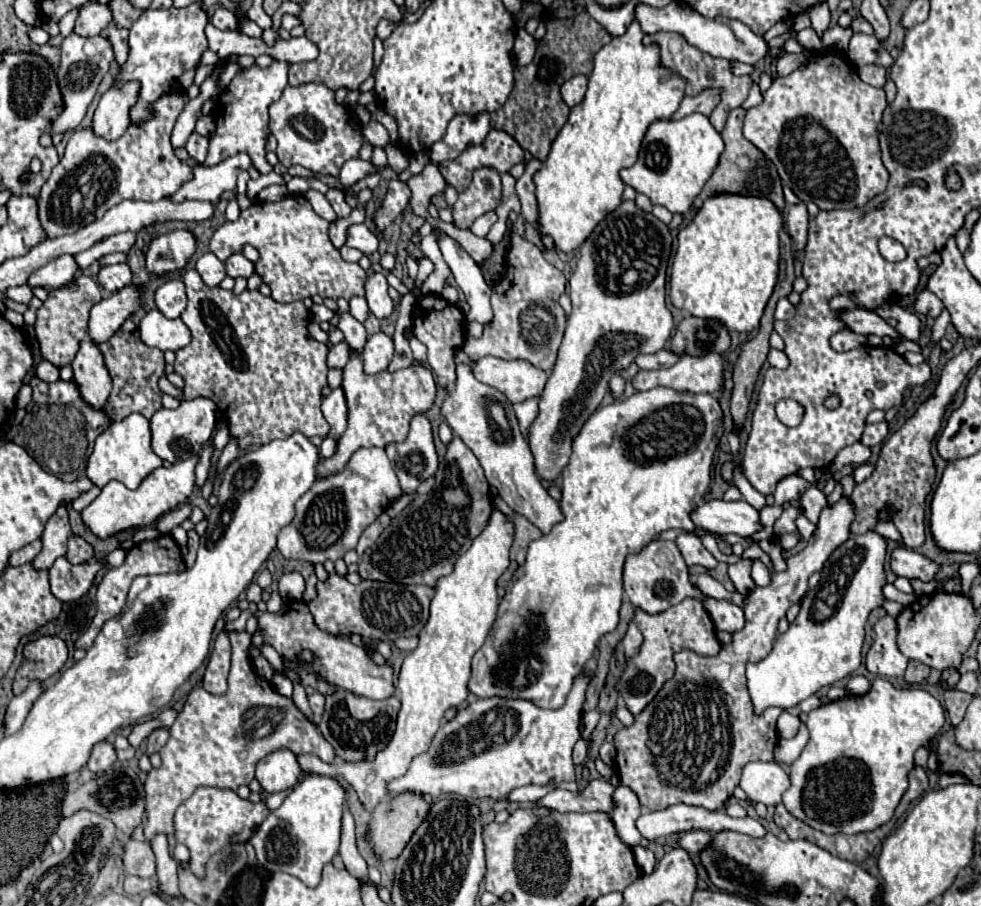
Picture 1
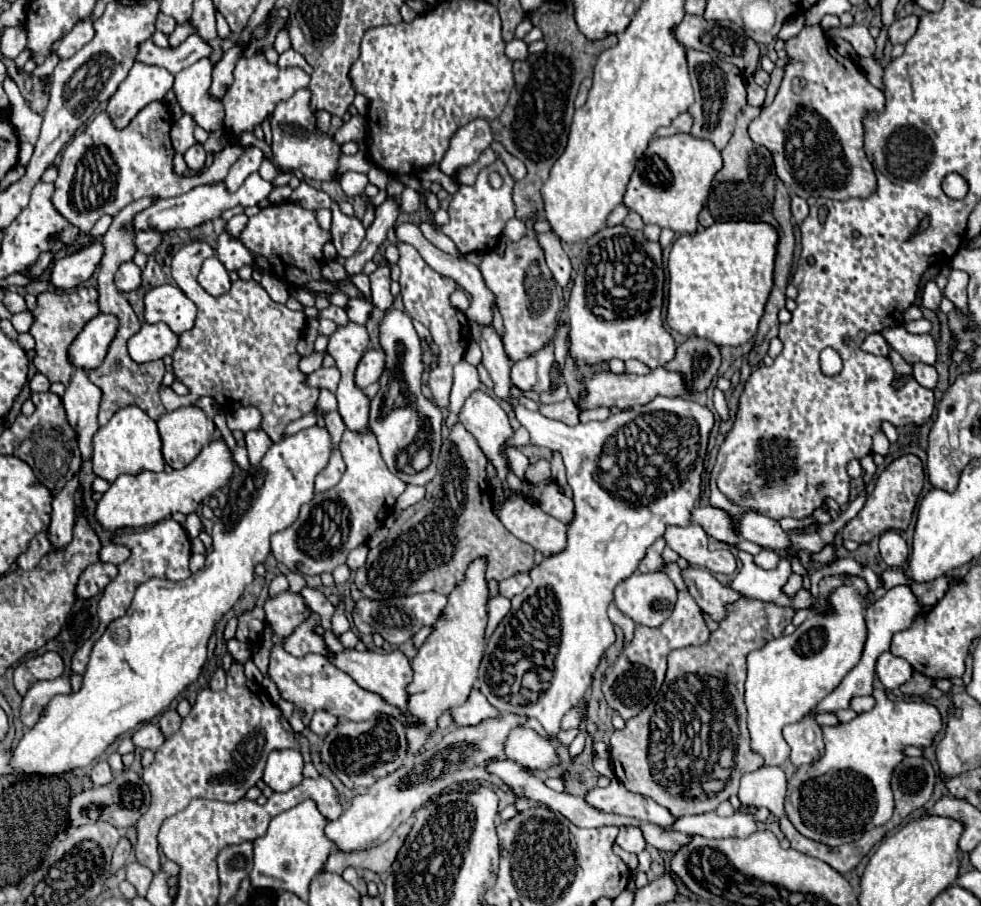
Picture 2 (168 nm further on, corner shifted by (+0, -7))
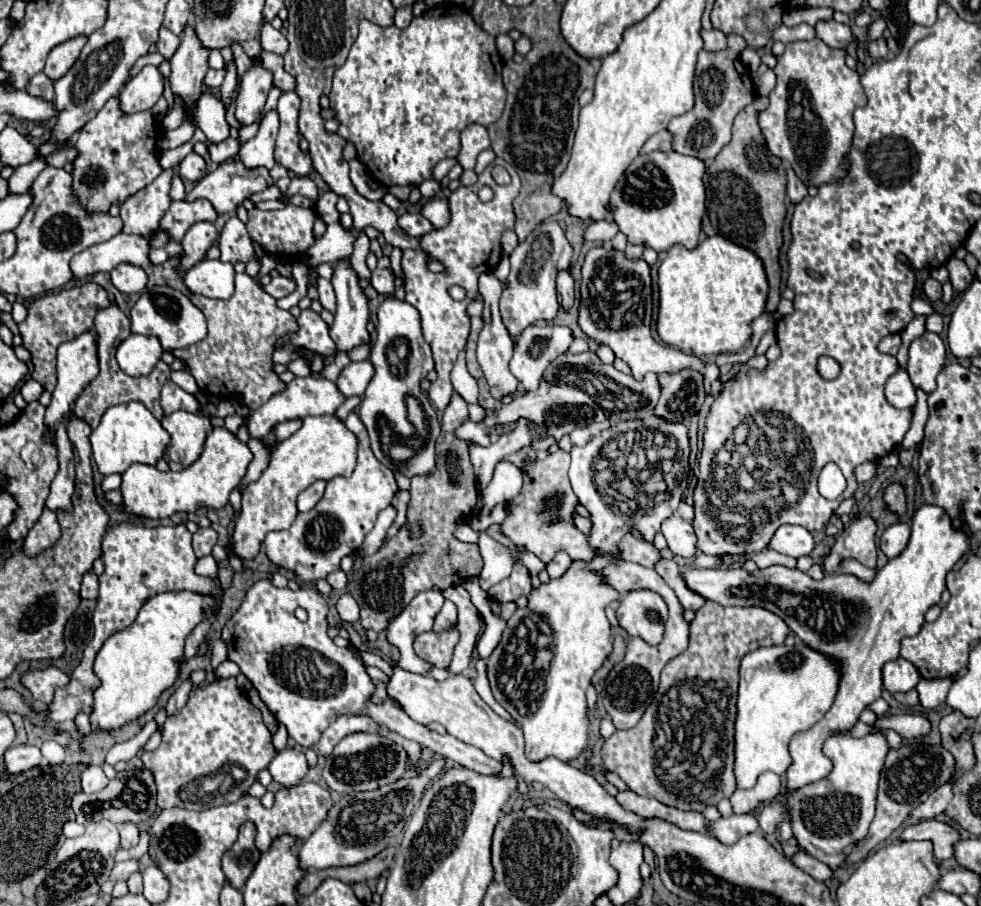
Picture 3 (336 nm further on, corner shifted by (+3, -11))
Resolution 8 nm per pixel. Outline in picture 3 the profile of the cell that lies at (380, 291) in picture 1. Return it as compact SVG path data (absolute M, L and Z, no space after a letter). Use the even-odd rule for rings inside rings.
M382 256L378 260L376 270L372 272L372 286L382 296L394 294L394 274L392 274L392 268L390 268L390 260L386 256Z

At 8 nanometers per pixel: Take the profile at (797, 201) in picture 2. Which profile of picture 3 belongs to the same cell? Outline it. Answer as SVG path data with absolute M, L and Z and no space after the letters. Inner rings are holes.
M790 168L786 170L786 174L788 174L788 200L792 204L798 204L806 198L806 186L794 176L794 172L790 172Z

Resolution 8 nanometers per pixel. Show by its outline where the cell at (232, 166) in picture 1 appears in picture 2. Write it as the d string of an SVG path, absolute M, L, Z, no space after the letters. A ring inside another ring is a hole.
M255 146L247 148L247 150L239 156L239 160L231 166L229 176L225 178L227 188L229 188L231 192L237 190L249 174L253 174L253 172L259 170L261 162L263 162L263 150L261 150L261 148L255 148Z

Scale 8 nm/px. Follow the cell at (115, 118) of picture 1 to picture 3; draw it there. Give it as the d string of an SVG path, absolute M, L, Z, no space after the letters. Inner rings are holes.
M144 66L120 92L120 110L124 114L134 114L142 110L150 110L164 92L164 80L158 76L156 66Z

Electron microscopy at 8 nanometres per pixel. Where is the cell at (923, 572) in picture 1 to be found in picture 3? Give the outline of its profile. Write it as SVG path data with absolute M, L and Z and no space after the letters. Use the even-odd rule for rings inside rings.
M904 522L892 524L884 530L884 534L880 538L880 550L884 552L884 556L888 560L892 560L904 552L908 540L910 540L910 526Z

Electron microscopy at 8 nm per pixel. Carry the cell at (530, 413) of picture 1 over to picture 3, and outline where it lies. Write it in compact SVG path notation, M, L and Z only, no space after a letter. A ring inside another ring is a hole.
M500 460L494 468L494 476L484 488L480 500L478 500L478 512L490 514L496 504L508 504L512 498L520 494L522 488L522 472L508 460Z

